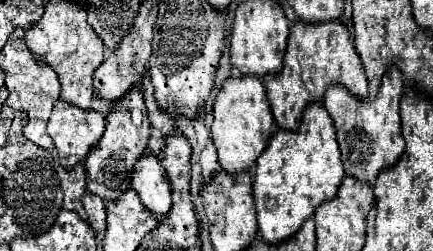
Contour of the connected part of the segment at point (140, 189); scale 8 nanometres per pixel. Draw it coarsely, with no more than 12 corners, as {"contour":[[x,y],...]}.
{"contour":[[161,161],[135,163],[131,187],[157,221],[171,209],[171,187]]}

